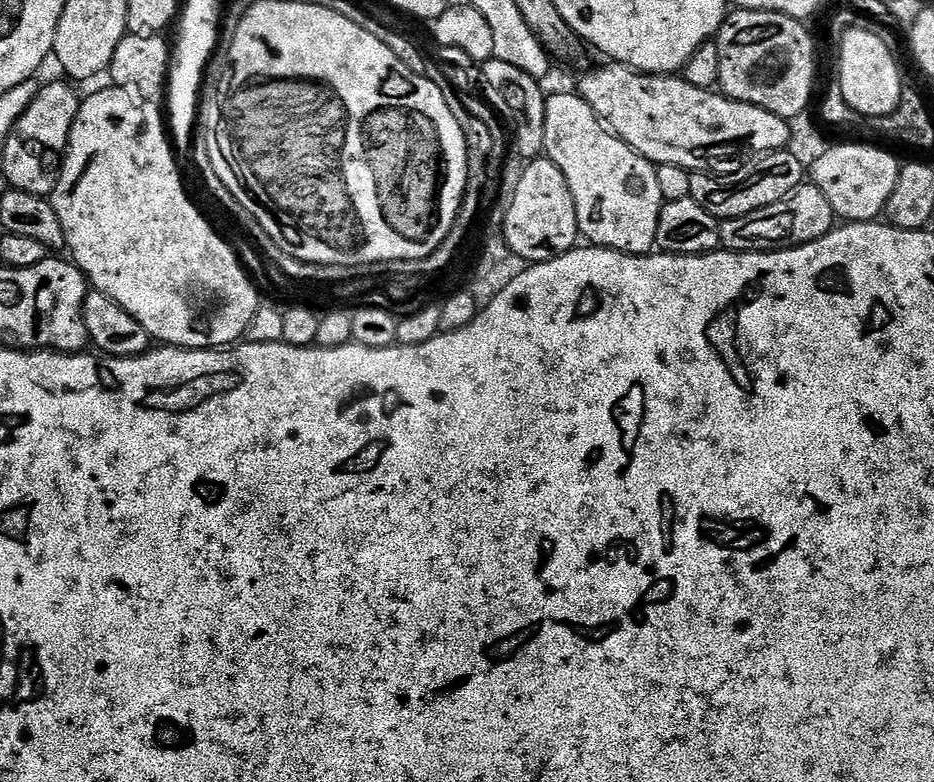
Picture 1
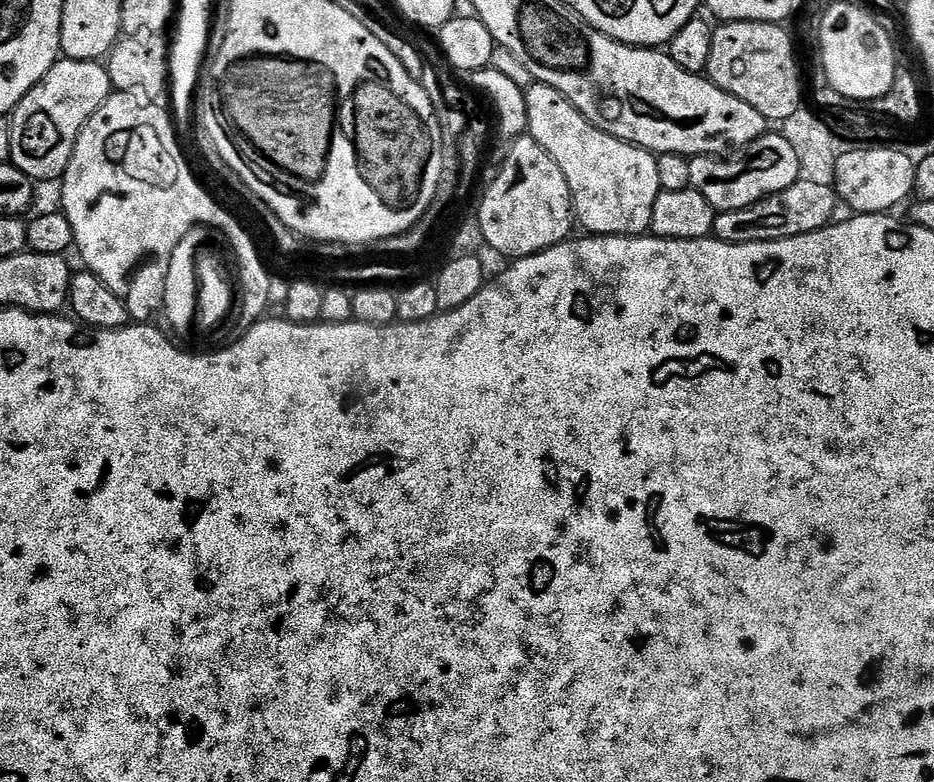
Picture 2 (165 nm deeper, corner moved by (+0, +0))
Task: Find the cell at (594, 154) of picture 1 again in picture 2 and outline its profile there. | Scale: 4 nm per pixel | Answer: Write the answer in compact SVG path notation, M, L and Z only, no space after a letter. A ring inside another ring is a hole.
M533 83L526 92L527 135L534 137L538 146L558 162L570 186L575 219L585 228L585 233L598 236L643 236L651 229L654 202L662 191L658 182L656 156L636 144L606 134L590 123L577 108L558 90L545 84Z

